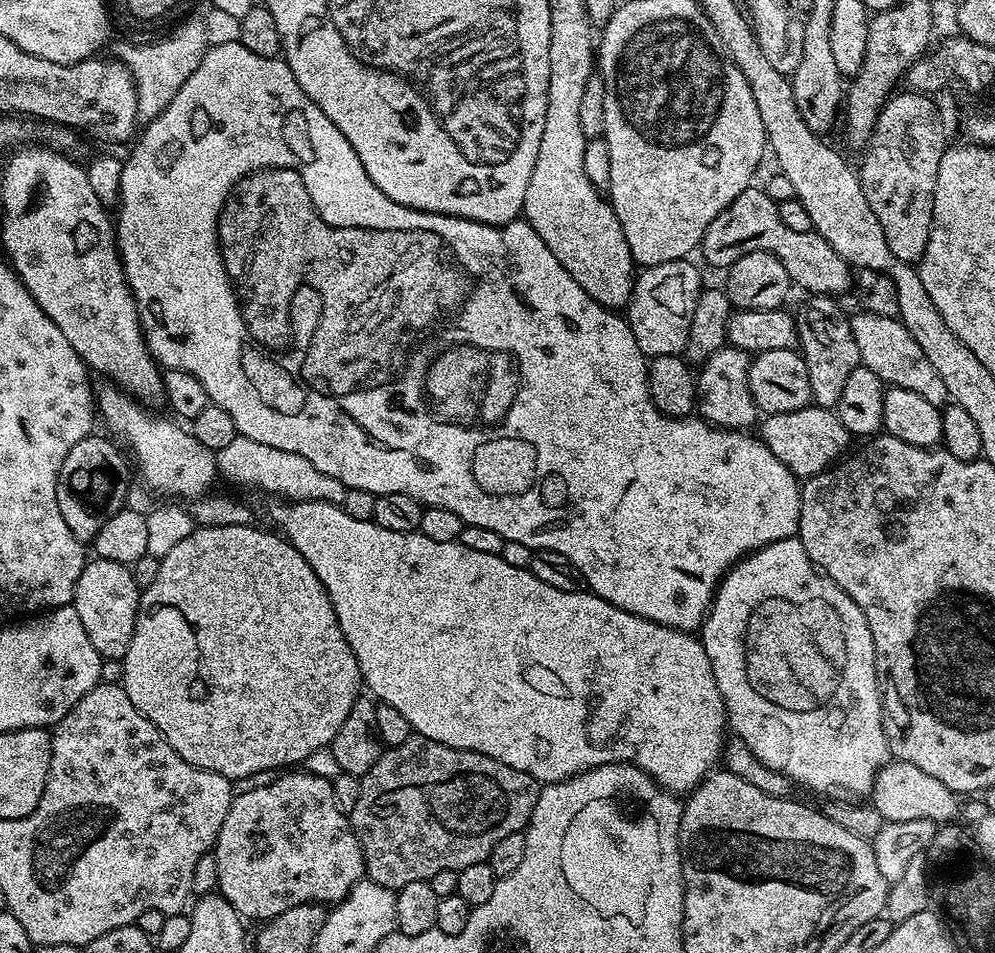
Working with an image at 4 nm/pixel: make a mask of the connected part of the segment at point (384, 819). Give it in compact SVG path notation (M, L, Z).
M419 734L393 748L385 747L378 762L360 777L358 806L350 813L352 829L364 855L367 879L395 890L410 882L428 880L438 870L457 873L466 866L485 863L500 839L527 829L541 787L530 774L522 774L522 770L514 770L506 762L439 744Z

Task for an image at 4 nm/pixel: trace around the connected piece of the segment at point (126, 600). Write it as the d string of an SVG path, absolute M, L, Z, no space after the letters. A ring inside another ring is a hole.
M99 558L85 563L76 583L76 597L71 607L78 610L78 619L82 621L82 630L86 630L86 638L90 638L90 646L94 646L104 660L123 660L126 650L130 650L141 591L134 582L129 565Z

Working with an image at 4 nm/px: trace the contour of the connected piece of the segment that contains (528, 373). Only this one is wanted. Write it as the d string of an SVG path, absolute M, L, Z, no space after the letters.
M239 40L209 47L198 70L194 70L194 74L190 74L190 78L182 82L182 90L178 90L174 98L170 98L170 106L166 106L162 114L147 121L143 128L139 133L140 141L139 136L135 141L136 149L124 160L118 201L120 213L114 216L116 247L120 260L124 263L128 284L132 287L132 296L138 306L140 329L144 331L144 340L148 343L150 354L157 365L194 374L194 378L198 378L198 382L202 382L202 387L206 389L209 401L230 414L239 435L254 442L262 442L262 446L274 446L290 454L302 454L302 458L306 458L310 466L322 470L322 474L330 474L330 478L338 478L345 488L370 490L376 497L382 494L410 494L410 498L427 507L454 510L454 514L461 516L465 524L486 526L486 530L494 530L494 534L498 534L504 541L522 542L522 546L533 550L554 550L565 558L570 558L570 562L578 566L585 585L594 595L601 596L606 602L630 614L641 616L650 622L658 622L667 628L676 628L679 632L695 633L703 624L708 607L712 604L712 597L716 594L716 586L731 570L733 564L743 560L749 552L756 552L759 548L765 548L767 544L779 540L793 539L799 533L802 484L797 476L785 464L778 462L774 454L770 454L763 440L747 431L718 428L695 415L663 416L650 398L646 357L638 346L627 319L619 311L603 308L598 301L590 298L590 294L586 294L586 290L582 290L582 286L578 286L578 282L570 278L570 274L561 266L558 258L550 254L546 242L542 242L542 238L534 234L527 220L517 218L508 224L483 224L457 216L419 212L386 198L386 194L382 194L382 190L378 190L378 186L370 182L370 174L366 174L362 162L358 162L358 154L354 154L354 146L346 142L346 134L342 134L342 130L338 130L338 126L334 126L334 122L330 122L330 118L326 118L326 114L322 114L322 110L314 106L314 102L304 93L302 86L298 86L290 66L282 58L262 58L262 54L246 50L246 46L242 46Z

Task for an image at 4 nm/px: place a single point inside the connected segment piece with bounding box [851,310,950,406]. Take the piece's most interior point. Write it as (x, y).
(884, 345)

